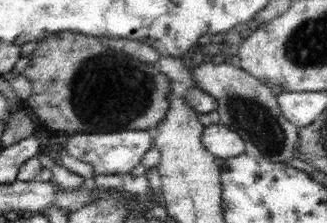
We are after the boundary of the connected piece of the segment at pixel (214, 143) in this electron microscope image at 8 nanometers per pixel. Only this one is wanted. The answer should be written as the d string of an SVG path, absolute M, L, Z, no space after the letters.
M221 123L206 127L202 142L207 152L222 159L235 159L246 153L245 139Z

